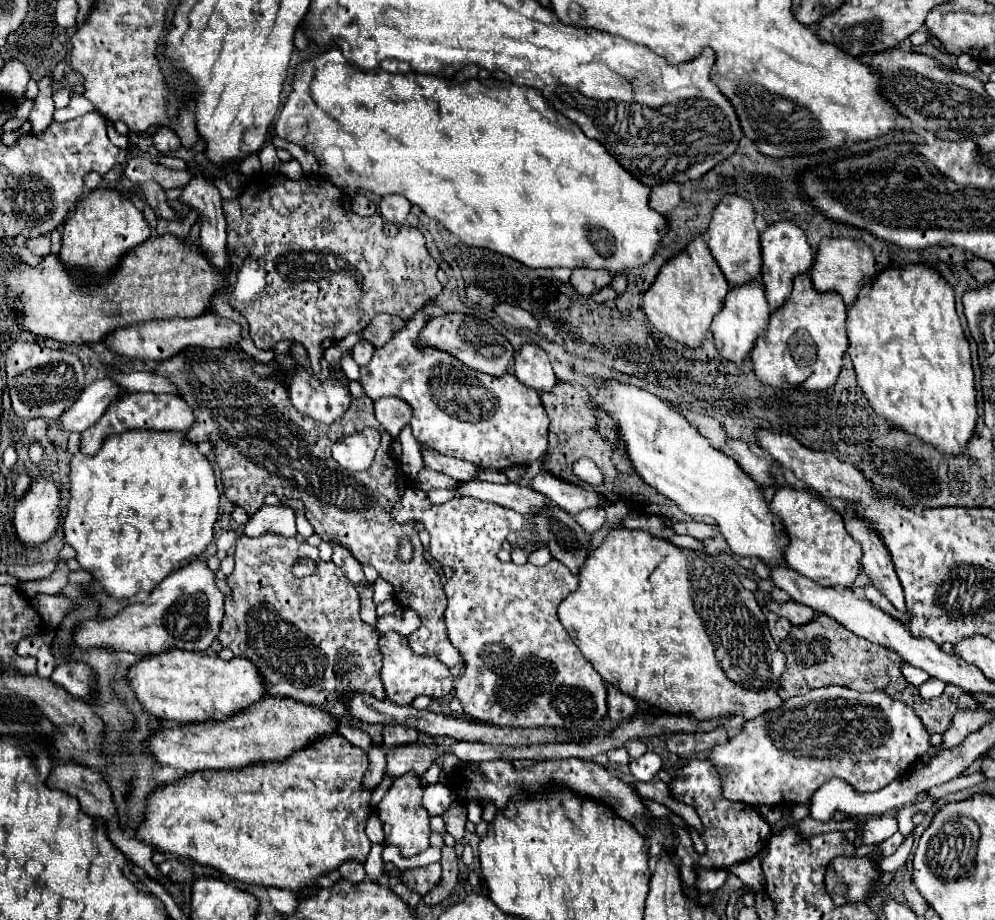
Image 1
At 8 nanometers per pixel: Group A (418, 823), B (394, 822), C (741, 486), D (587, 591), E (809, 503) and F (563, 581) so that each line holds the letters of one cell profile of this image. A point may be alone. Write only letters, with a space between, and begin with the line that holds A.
A B
C
D
E
F

